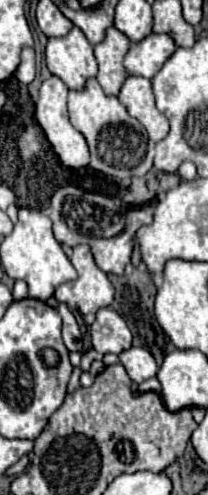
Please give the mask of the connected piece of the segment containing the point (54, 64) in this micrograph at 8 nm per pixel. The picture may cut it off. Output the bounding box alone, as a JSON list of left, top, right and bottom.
[46,27,98,89]

